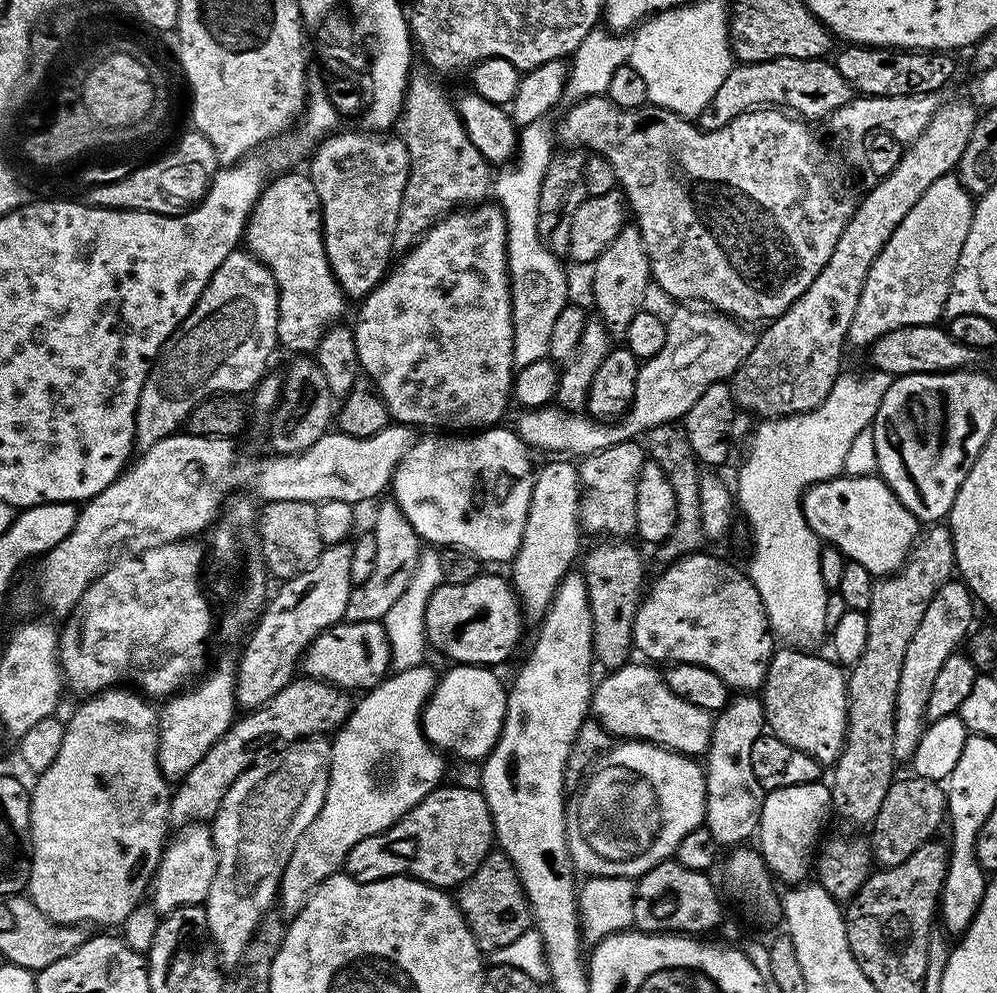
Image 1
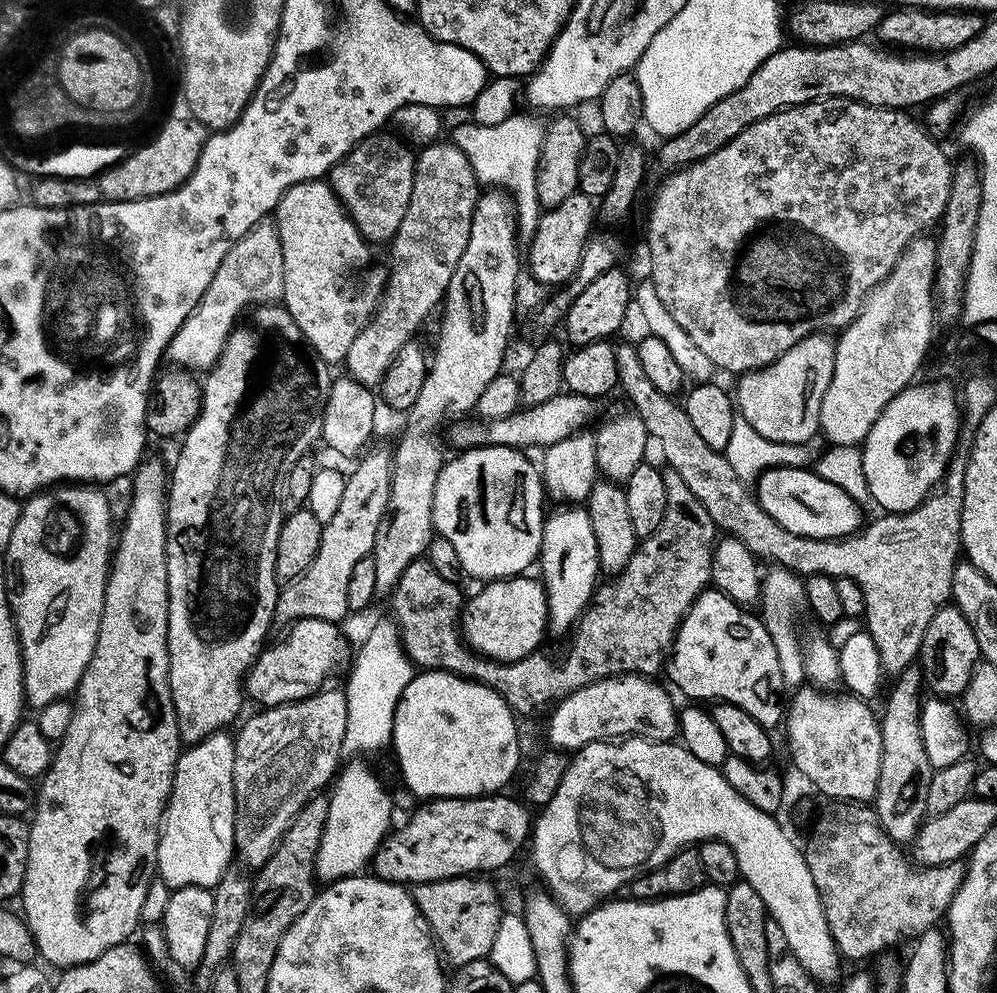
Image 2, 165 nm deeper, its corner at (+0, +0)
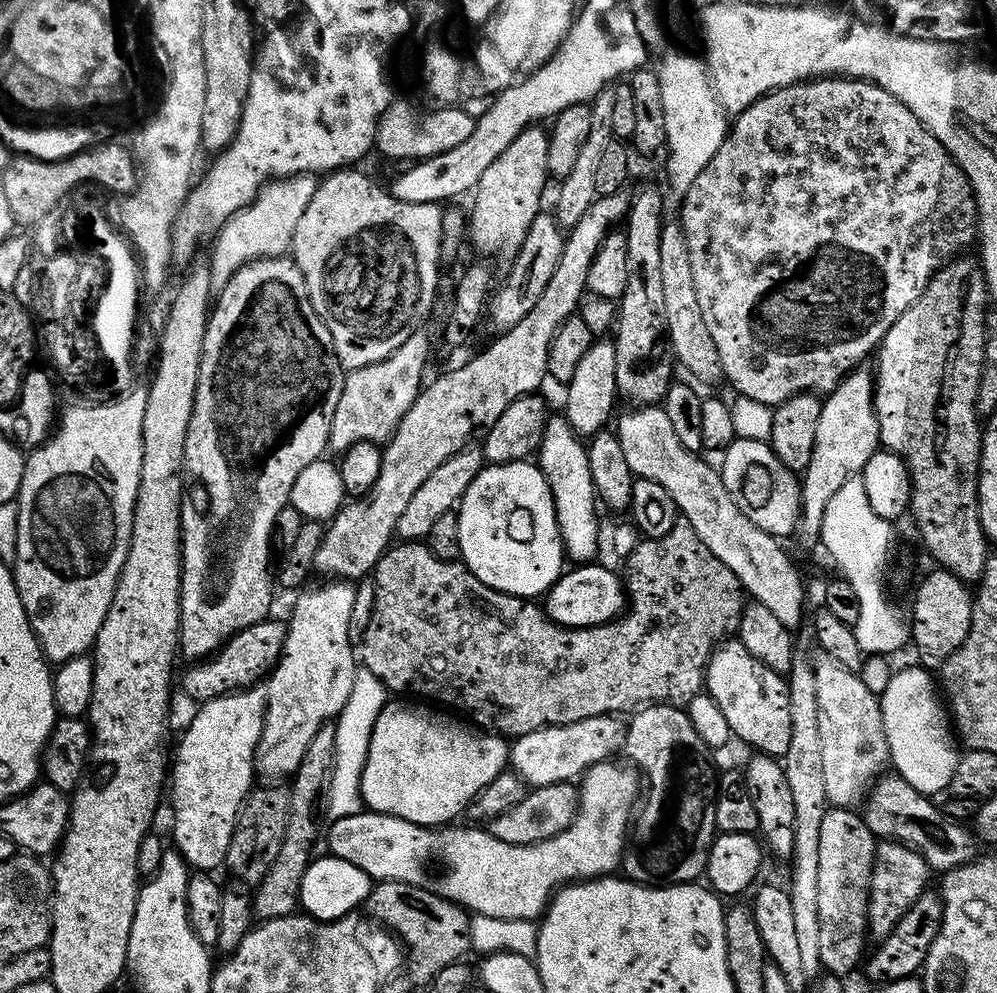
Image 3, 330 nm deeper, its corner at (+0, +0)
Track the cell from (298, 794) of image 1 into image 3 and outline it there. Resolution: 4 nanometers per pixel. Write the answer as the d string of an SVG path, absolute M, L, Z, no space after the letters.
M343 578L333 579L332 584L320 584L317 588L308 586L299 593L296 605L292 608L292 617L287 617L288 633L284 639L284 648L280 658L266 680L266 699L264 702L264 721L262 734L256 747L255 771L264 776L291 777L306 754L314 734L322 725L335 721L340 715L346 698L350 698L350 689L354 686L354 674L358 667L358 656L347 637L350 610L353 609L355 587Z

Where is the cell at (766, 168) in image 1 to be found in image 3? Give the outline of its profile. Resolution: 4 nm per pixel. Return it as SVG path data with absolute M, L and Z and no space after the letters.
M813 78L803 82L788 84L785 88L776 88L773 92L759 96L749 108L738 113L736 119L732 121L732 127L729 128L722 146L714 154L714 158L710 158L710 162L702 170L702 174L698 174L698 178L694 178L694 182L689 186L688 191L683 193L681 200L684 201L680 204L678 223L684 232L686 248L689 251L694 294L698 298L702 320L710 332L710 337L714 340L714 347L718 352L718 358L721 360L723 379L725 381L729 380L737 388L735 391L739 395L769 406L781 404L782 401L789 400L792 396L799 396L801 394L827 394L834 391L842 377L846 376L860 361L863 361L860 359L868 351L869 355L879 345L881 338L890 330L890 326L894 326L894 322L898 322L898 318L902 318L902 310L906 310L911 306L920 297L922 290L926 290L926 286L930 282L932 275L941 266L948 263L949 260L961 255L967 249L964 247L971 240L973 243L978 236L976 196L972 192L972 187L966 178L966 174L959 168L955 160L948 155L948 151L934 138L934 134L930 134L930 130L926 130L926 126L903 102L894 94L887 92L882 86L872 83L871 80L862 80L859 78Z

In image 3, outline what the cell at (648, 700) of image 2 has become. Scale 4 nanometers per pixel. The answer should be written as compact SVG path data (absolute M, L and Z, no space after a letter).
M605 714L592 718L582 718L582 722L569 724L550 724L534 730L525 736L517 736L510 744L510 764L515 772L532 788L541 788L547 784L563 784L575 781L584 775L594 764L609 759L612 751L619 749L622 744L622 720L616 714Z

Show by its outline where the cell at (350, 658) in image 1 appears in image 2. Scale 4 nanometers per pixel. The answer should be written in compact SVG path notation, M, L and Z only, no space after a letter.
M302 618L296 621L285 631L288 633L284 640L273 639L248 667L248 674L244 678L247 699L253 700L256 706L277 708L279 704L305 700L321 691L331 681L328 679L350 660L348 640L340 633L340 627L339 623L322 618Z

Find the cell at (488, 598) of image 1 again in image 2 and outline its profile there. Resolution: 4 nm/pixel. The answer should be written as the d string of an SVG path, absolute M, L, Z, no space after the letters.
M521 574L503 580L489 580L481 588L484 588L481 592L467 597L458 616L465 644L472 651L501 664L533 655L548 632L548 599L543 583L535 575Z

